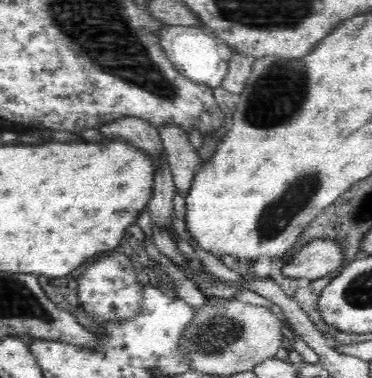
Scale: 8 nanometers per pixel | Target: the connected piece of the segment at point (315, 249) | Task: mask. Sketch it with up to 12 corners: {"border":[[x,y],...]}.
{"border":[[315,239],[297,251],[281,272],[314,281],[337,270],[339,241]]}

